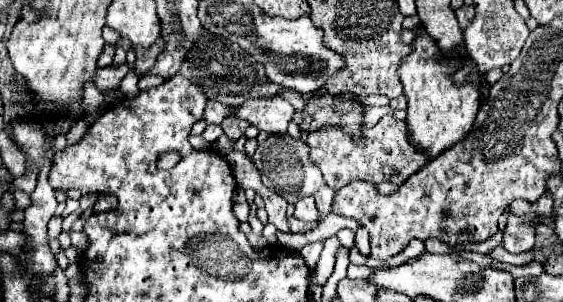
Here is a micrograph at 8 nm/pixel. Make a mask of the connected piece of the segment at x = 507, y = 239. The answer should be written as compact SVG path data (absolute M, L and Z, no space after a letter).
M510 215L504 229L504 249L510 253L526 253L534 247L536 241L536 225L540 219L526 221L524 217Z

